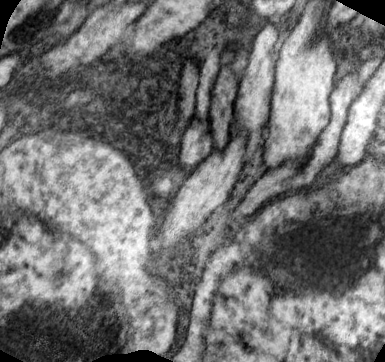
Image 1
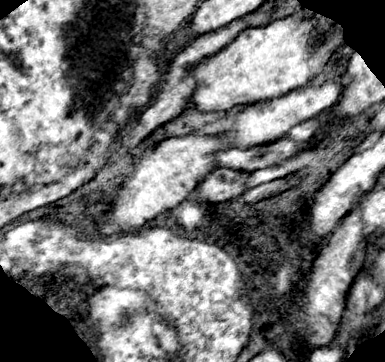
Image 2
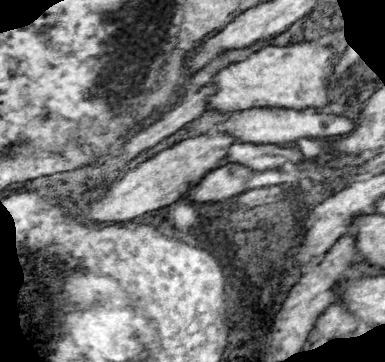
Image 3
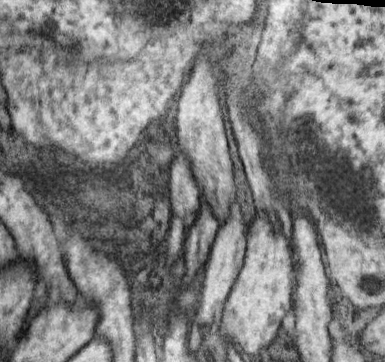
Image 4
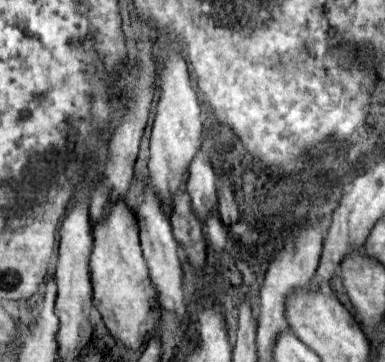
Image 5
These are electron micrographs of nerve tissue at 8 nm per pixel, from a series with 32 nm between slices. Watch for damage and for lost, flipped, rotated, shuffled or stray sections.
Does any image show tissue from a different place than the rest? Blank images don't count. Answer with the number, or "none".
none

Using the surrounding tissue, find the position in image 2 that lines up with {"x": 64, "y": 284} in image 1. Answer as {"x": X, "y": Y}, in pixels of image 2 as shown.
{"x": 114, "y": 317}

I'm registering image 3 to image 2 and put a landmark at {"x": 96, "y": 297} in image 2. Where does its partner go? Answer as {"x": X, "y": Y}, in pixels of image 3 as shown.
{"x": 73, "y": 277}

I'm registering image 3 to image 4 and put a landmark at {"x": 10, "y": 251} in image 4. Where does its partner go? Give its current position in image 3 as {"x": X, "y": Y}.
{"x": 329, "y": 314}

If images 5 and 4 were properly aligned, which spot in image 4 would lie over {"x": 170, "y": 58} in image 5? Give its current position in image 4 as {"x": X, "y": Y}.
{"x": 211, "y": 54}

